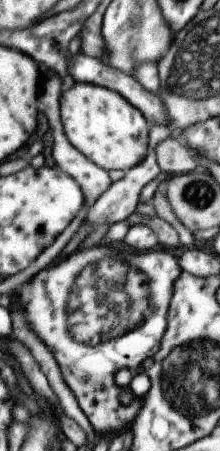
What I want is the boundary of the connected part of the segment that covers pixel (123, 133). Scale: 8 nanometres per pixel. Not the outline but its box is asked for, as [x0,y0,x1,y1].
[59,82,149,173]

